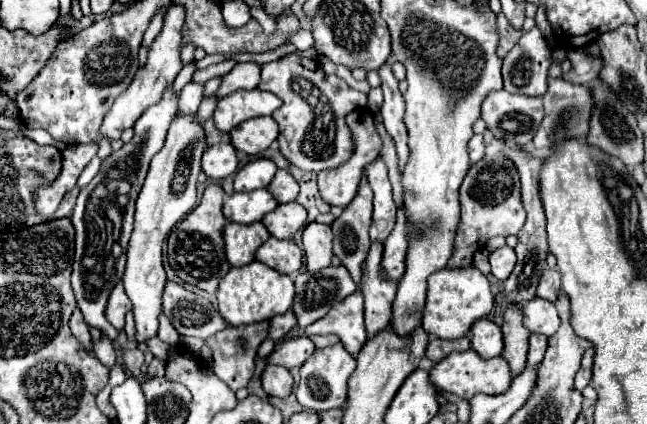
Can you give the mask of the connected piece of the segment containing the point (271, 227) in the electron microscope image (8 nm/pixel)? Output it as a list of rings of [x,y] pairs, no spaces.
[[[298,202],[278,204],[276,210],[272,210],[270,214],[266,214],[266,218],[262,218],[262,222],[274,238],[292,240],[294,234],[306,222],[306,208],[300,206]]]

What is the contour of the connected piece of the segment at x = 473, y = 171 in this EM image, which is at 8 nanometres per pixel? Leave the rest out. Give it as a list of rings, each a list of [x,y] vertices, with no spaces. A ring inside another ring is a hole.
[[[488,152],[482,160],[470,166],[462,186],[460,186],[460,234],[458,246],[454,248],[452,258],[448,260],[448,268],[462,268],[472,264],[472,256],[478,246],[484,246],[492,236],[510,236],[518,234],[524,226],[526,212],[520,200],[520,176],[514,162],[502,152]]]

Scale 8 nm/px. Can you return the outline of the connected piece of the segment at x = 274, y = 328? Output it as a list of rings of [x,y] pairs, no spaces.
[[[291,309],[284,314],[277,315],[270,320],[269,337],[274,341],[278,341],[296,324],[296,316],[294,316]]]

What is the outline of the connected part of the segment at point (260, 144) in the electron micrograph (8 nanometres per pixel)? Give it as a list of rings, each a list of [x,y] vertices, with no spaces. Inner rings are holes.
[[[262,116],[242,122],[242,126],[236,126],[230,136],[236,150],[254,156],[264,152],[278,138],[278,124],[272,116]]]

